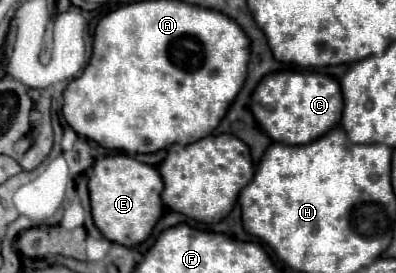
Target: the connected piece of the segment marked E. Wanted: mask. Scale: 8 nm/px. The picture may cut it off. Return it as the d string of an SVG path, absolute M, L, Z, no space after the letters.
M115 154L95 160L89 176L89 196L91 196L91 216L99 232L117 244L137 246L141 244L157 224L163 214L161 192L163 180L155 166L143 164L131 156Z

